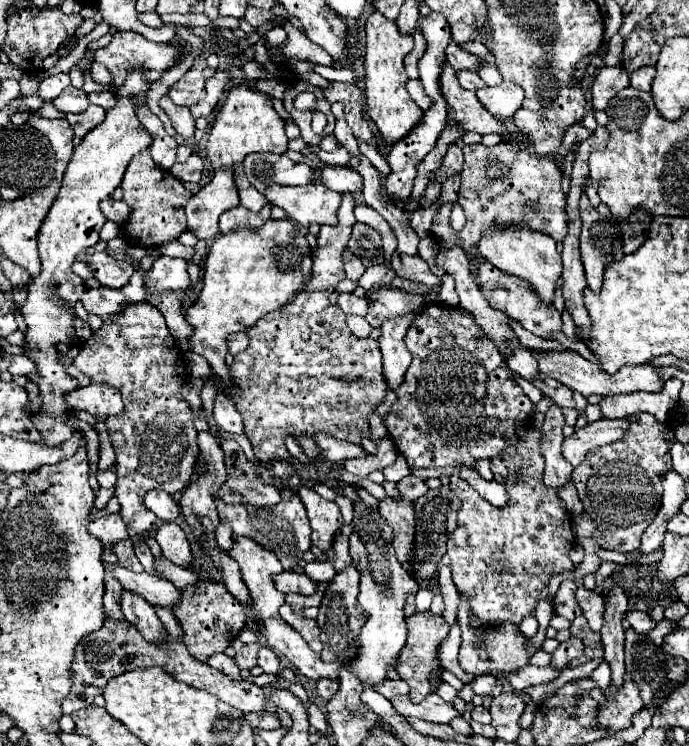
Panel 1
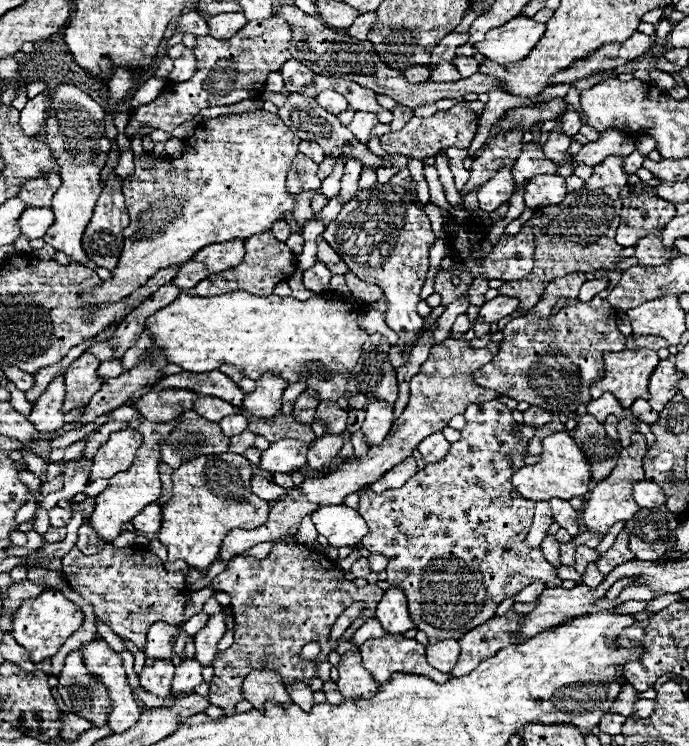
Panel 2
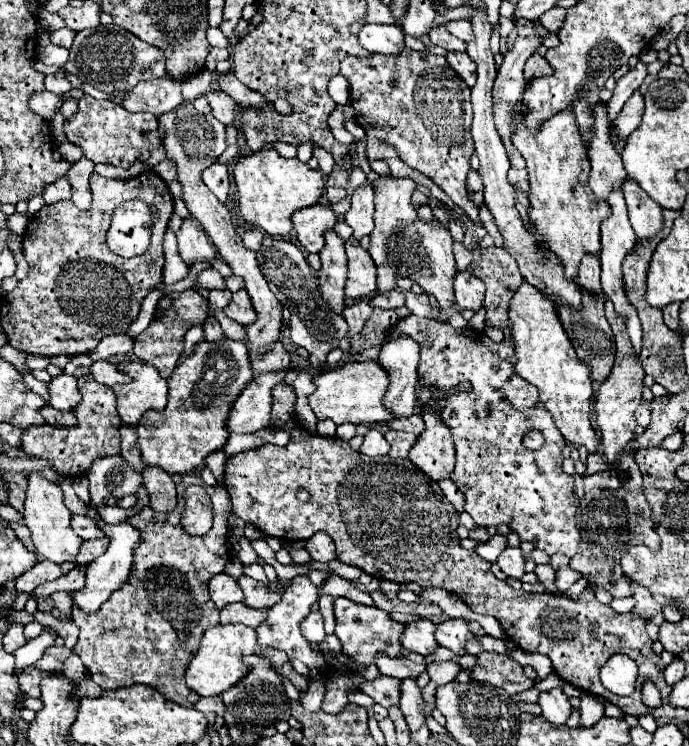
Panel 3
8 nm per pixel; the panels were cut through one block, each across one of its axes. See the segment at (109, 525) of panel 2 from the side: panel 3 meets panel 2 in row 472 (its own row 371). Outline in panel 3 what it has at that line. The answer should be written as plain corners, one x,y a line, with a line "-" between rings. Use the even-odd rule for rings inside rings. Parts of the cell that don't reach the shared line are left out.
126,360
120,362
118,372
124,372
132,378
128,384
112,386
118,398
118,414
126,424
136,426
146,410
162,410
166,406
166,380
152,364

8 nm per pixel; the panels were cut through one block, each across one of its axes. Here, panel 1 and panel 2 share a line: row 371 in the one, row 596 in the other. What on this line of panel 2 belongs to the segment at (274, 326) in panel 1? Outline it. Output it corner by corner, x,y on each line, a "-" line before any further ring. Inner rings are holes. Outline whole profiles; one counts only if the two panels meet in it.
298,542
274,544
272,552
264,560
256,560
252,556
232,558
228,568
212,580
212,588
230,594
234,616
234,644
216,654
208,698
210,704
224,710
224,716
232,716
234,706
244,700
242,682
252,670
278,672
286,684
296,680
308,684
310,678
316,678
318,662
304,662
300,658
304,644
320,642
320,662
328,662
328,654
336,650
336,644
328,642
328,636
338,616
350,604
364,602
366,608
360,620
368,620
374,616
376,604
384,594
376,584
356,588
344,578
342,570
336,568
336,562

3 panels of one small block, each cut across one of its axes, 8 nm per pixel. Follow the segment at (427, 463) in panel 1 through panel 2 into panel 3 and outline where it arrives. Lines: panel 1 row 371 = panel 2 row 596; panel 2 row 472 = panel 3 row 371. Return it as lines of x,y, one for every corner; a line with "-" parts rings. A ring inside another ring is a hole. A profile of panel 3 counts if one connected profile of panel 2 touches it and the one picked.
406,316
398,320
398,324
386,334
384,342
390,342
398,336
410,336
420,344
420,362
418,362
418,378
422,384
422,392
418,394
420,408
430,406
434,396
432,390
440,390
444,394
446,406
440,412
442,422
450,428
454,450
456,450
456,468
452,474
452,482
466,496
466,512
474,518
474,522
482,528
508,524
510,530
520,534
520,540
528,540
538,550
546,550
548,554
564,552
566,556
574,556
580,546
580,530
576,526
576,510
578,498
574,492
574,478
564,474
562,470
562,448
566,446
564,436
556,428
552,416
540,408
538,392
526,380
514,374
514,342
510,336
502,342
490,340
484,332
462,328
456,330
448,322
438,322
432,318
-
462,380
472,382
472,392
452,392
454,384
-
538,430
544,436
544,444
540,450
526,450
522,438
526,432

